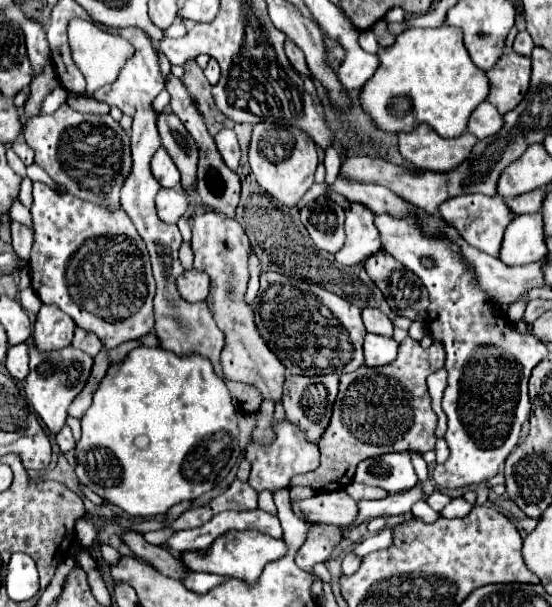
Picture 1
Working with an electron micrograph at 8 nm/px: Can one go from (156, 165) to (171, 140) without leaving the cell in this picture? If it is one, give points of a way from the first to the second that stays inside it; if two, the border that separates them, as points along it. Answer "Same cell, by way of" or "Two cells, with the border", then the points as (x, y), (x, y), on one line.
Two cells, with the border (162, 146), (169, 153), (169, 157), (171, 157), (173, 163), (175, 163), (180, 171), (181, 180), (179, 187)

